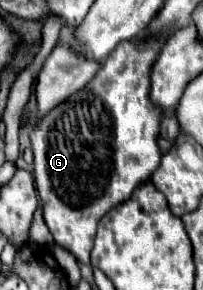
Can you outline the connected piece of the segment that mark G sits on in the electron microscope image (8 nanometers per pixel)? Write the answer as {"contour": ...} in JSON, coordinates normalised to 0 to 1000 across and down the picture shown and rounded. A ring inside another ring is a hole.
{"contour":[[[709,138],[581,152],[581,166],[502,214],[483,255],[394,317],[355,324],[296,366],[246,379],[207,414],[187,414],[148,462],[167,517],[177,655],[207,697],[227,779],[266,814],[266,834],[355,869],[404,910],[443,910],[443,862],[483,759],[542,731],[542,717],[621,697],[640,662],[660,662],[680,634],[739,621],[759,579],[788,566],[788,517],[768,497],[768,469],[788,455],[788,379],[759,372],[759,359],[729,345],[729,255],[788,152],[808,152],[808,138],[768,138],[759,152]]]}

